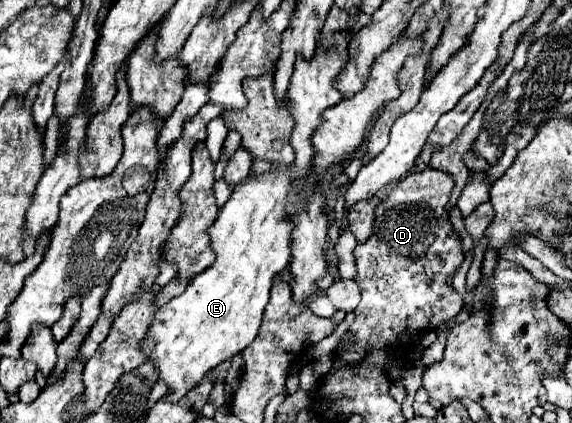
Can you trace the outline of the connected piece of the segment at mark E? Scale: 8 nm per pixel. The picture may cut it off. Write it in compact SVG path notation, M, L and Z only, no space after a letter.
M276 165L264 173L250 171L250 175L234 187L226 205L220 207L214 225L208 229L216 261L206 271L192 277L182 295L170 299L166 305L162 305L162 309L156 311L156 317L146 335L148 341L142 343L142 351L160 369L160 379L168 383L170 401L174 403L180 401L180 397L184 397L194 385L202 381L206 371L228 361L254 341L262 321L264 307L270 297L272 279L284 269L288 269L292 261L294 225L292 221L288 221L286 203L288 195L292 195L292 191L296 189L298 187L292 185L290 179L290 167L286 165Z

